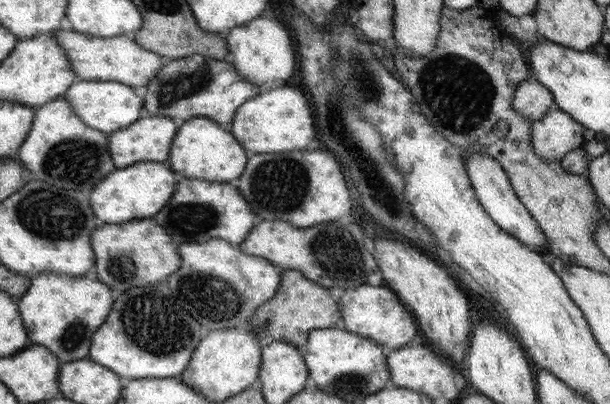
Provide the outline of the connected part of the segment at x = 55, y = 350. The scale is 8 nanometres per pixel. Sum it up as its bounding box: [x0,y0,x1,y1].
[18,271,113,363]

